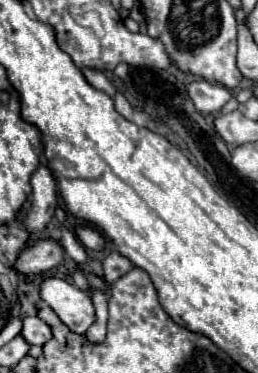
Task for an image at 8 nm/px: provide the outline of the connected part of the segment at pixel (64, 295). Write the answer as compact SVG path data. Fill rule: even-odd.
M45 278L41 282L41 300L45 300L53 312L73 330L85 334L95 322L95 308L91 296L61 278Z

